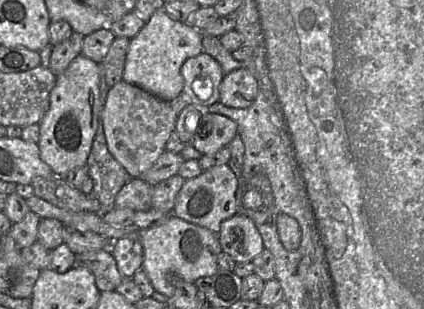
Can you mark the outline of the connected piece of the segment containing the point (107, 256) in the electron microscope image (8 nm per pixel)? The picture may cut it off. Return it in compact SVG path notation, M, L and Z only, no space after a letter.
M111 249L75 254L73 267L77 266L86 267L93 273L100 292L114 291L123 280Z

